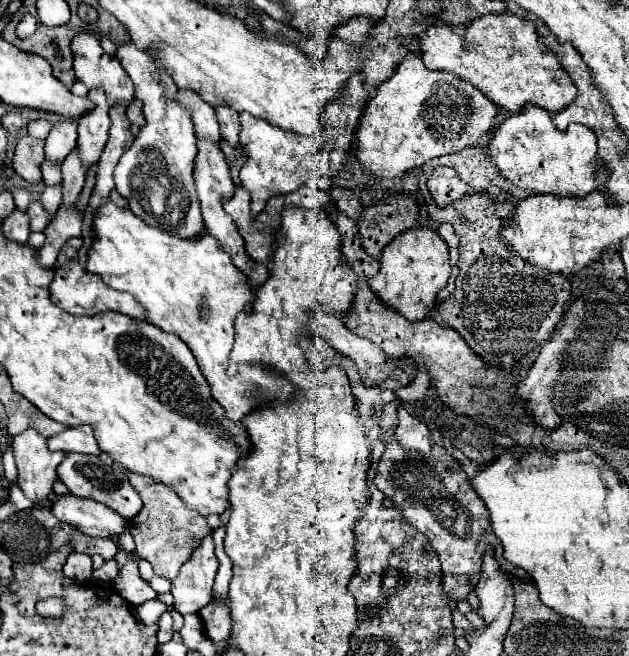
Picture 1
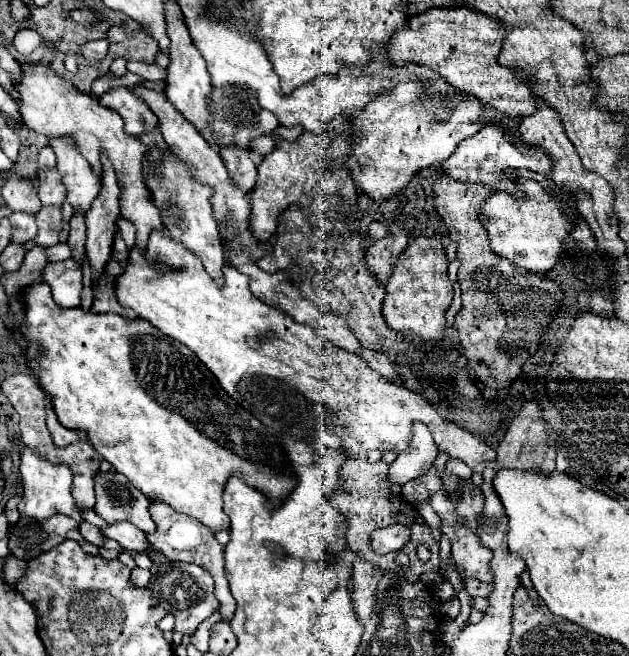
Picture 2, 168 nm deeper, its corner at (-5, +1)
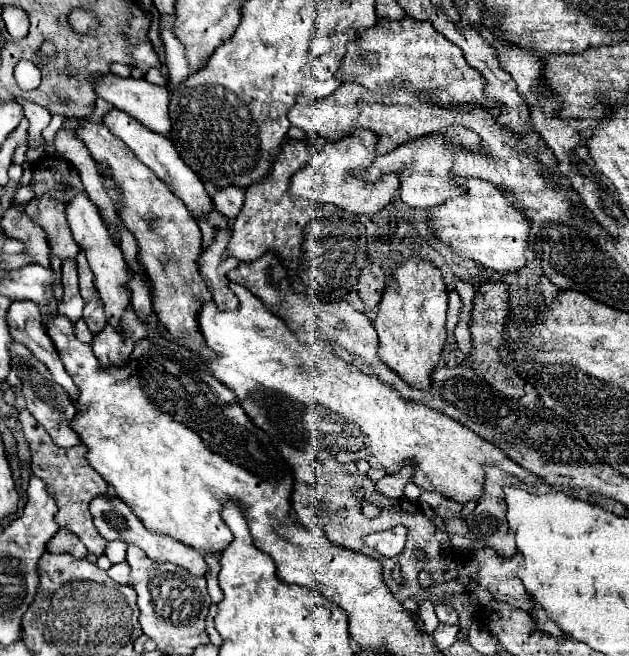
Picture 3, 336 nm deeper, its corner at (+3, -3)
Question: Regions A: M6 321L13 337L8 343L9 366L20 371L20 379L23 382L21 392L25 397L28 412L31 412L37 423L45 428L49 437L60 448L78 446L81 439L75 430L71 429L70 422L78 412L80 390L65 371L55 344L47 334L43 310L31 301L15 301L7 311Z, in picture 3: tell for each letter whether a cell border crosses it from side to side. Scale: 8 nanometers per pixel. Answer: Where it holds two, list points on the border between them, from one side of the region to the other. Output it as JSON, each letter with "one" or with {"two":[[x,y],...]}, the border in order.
{"A":{"two":[[13,338],[22,343],[44,364],[52,377],[76,406]]}}

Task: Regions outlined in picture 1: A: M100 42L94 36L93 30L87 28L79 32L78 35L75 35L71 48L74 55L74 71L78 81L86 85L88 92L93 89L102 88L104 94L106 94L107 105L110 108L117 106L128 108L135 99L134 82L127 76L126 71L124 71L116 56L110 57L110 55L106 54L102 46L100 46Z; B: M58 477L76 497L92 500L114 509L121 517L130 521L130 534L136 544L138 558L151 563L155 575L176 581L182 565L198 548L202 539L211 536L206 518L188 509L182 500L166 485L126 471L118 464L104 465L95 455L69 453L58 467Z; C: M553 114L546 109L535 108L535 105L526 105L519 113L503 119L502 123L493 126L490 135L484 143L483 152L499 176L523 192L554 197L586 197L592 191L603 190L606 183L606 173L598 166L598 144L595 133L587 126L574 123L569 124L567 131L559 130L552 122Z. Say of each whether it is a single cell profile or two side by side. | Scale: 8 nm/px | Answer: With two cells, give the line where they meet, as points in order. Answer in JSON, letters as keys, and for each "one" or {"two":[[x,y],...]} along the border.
{"A":"one","B":{"two":[[127,472],[128,482],[142,503],[141,509],[129,520]]},"C":"one"}

